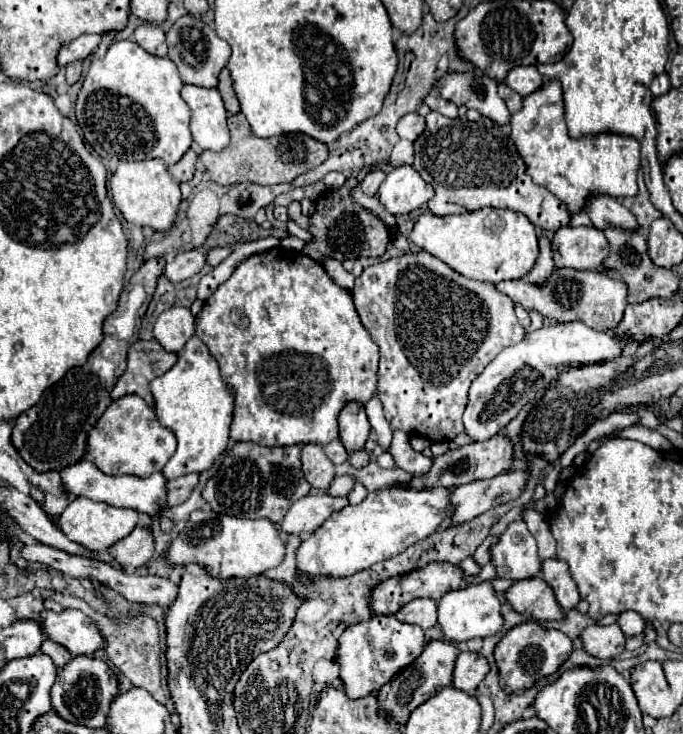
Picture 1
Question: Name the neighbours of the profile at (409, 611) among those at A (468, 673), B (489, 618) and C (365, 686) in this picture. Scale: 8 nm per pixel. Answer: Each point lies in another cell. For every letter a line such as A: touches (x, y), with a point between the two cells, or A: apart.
A: apart
B: touches (437, 612)
C: touches (408, 622)

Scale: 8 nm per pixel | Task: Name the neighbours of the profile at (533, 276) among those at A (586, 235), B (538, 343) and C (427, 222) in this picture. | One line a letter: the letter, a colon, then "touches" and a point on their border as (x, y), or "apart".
A: touches (552, 254)
B: apart
C: touches (536, 257)

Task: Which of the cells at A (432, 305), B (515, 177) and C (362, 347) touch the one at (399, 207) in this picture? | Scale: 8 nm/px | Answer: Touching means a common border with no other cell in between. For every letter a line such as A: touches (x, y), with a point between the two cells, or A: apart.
A: apart
B: touches (426, 182)
C: apart

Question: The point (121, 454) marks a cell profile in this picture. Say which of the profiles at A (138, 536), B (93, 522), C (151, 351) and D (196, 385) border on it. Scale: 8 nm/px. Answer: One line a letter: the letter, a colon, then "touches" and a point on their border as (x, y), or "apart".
A: apart
B: apart
C: touches (138, 396)
D: touches (172, 432)

